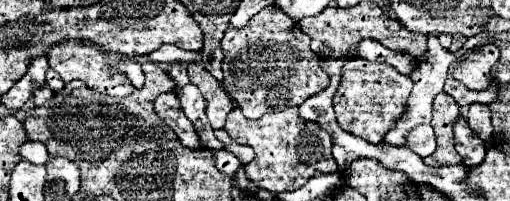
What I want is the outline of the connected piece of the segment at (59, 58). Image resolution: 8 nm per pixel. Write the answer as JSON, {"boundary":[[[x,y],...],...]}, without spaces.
{"boundary":[[[68,39],[68,41],[60,41],[56,43],[50,51],[48,51],[48,63],[54,71],[60,73],[64,83],[70,83],[74,79],[80,79],[86,83],[86,87],[98,91],[98,93],[106,93],[112,97],[126,97],[134,91],[130,79],[126,73],[118,71],[116,67],[108,65],[104,59],[104,51],[100,47],[96,47],[94,43],[84,43],[82,39]]]}

